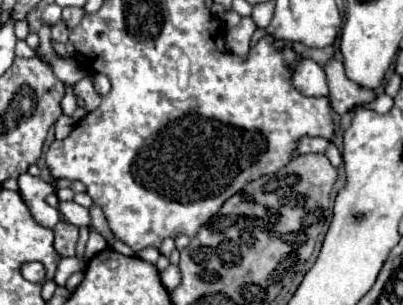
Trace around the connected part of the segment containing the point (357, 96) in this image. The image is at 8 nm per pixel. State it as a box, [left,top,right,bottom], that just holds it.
[326,61,374,113]

